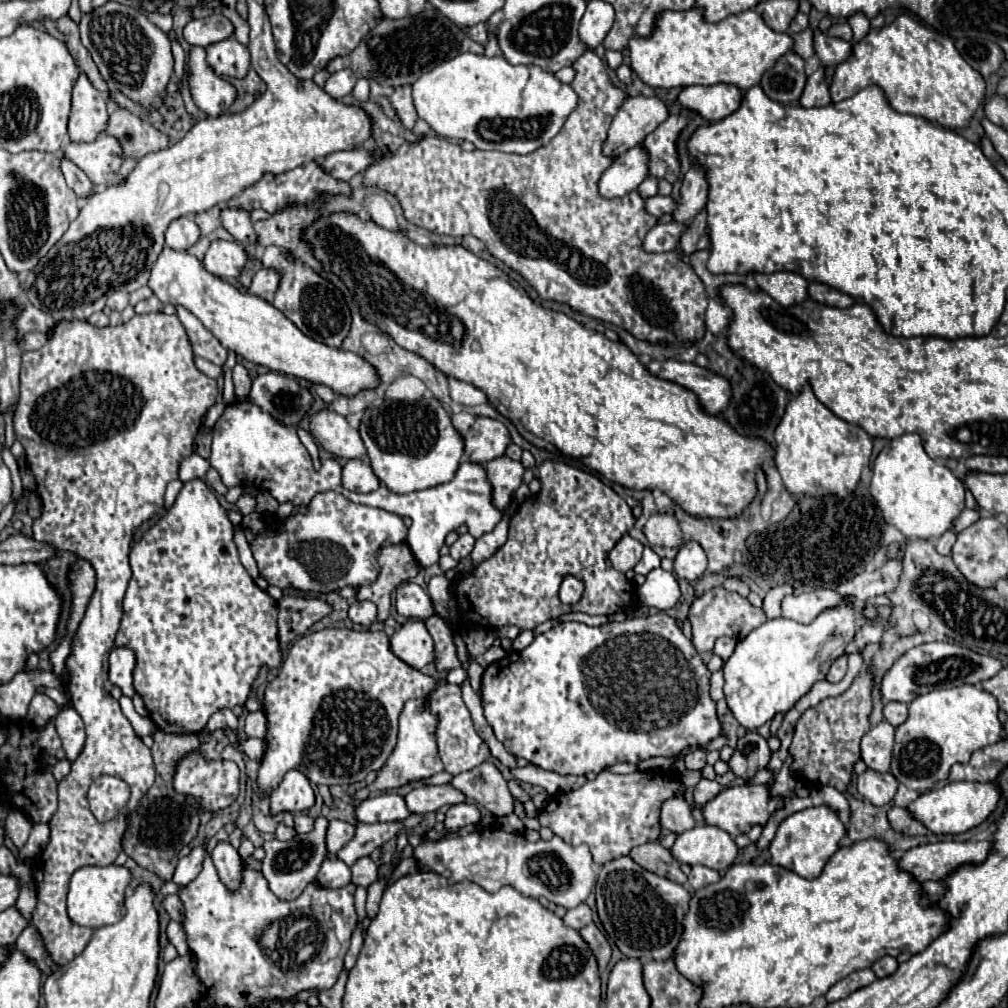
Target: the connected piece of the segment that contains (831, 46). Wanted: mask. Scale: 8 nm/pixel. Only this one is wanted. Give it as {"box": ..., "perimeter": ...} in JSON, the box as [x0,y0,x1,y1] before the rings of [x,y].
{"box":[814,30,852,66],"perimeter":[[[814,30],[814,52],[824,66],[836,66],[850,56],[852,44],[842,38],[832,38],[822,30]]]}

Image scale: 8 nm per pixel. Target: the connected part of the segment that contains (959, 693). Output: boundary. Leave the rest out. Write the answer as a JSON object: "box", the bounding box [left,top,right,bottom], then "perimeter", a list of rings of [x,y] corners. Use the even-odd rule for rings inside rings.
{"box":[890,686,1002,790],"perimeter":[[[956,686],[932,690],[910,702],[908,720],[896,728],[894,756],[890,772],[908,790],[926,790],[938,780],[946,780],[952,764],[968,762],[970,756],[1002,738],[996,698],[978,686]]]}

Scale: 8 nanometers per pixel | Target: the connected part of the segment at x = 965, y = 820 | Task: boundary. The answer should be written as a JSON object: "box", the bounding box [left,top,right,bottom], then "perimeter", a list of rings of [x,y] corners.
{"box":[908,782,1002,834],"perimeter":[[[948,782],[946,786],[920,794],[908,810],[934,834],[962,834],[974,826],[980,826],[1000,802],[1002,790],[994,782]]]}

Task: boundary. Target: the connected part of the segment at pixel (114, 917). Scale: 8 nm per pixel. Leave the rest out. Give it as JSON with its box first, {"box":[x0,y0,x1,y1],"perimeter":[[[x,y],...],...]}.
{"box":[68,866,130,928],"perimeter":[[[84,866],[82,870],[76,870],[70,880],[70,892],[68,892],[68,916],[78,926],[88,928],[100,928],[114,924],[122,918],[122,904],[124,904],[124,890],[130,882],[130,872],[124,866]]]}

